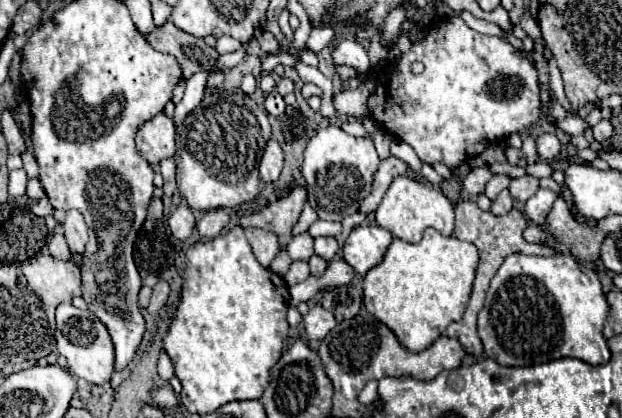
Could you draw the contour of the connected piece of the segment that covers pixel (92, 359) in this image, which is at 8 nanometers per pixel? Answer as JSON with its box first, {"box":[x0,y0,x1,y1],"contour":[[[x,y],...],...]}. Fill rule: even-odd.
{"box":[56,304,114,384],"contour":[[[60,304],[56,308],[58,316],[56,316],[56,344],[58,344],[58,352],[62,356],[66,356],[68,360],[68,370],[90,382],[90,384],[106,384],[112,378],[114,372],[114,346],[110,340],[110,334],[106,330],[106,326],[100,322],[100,318],[96,318],[90,310],[80,310],[72,304]]]}

